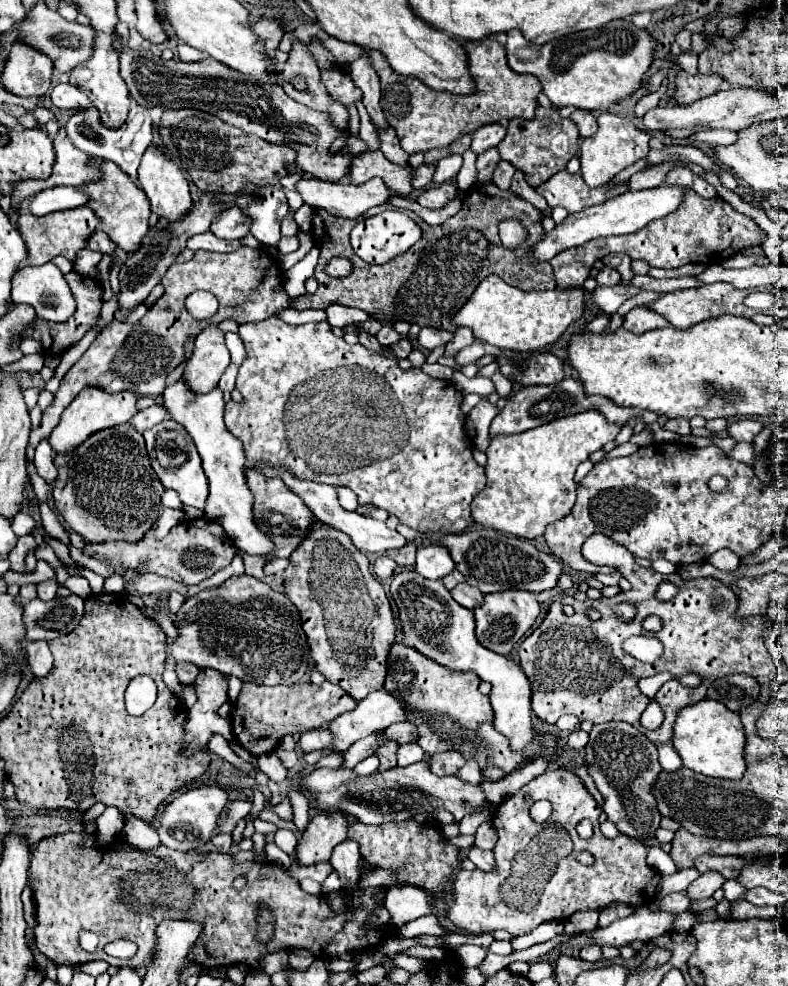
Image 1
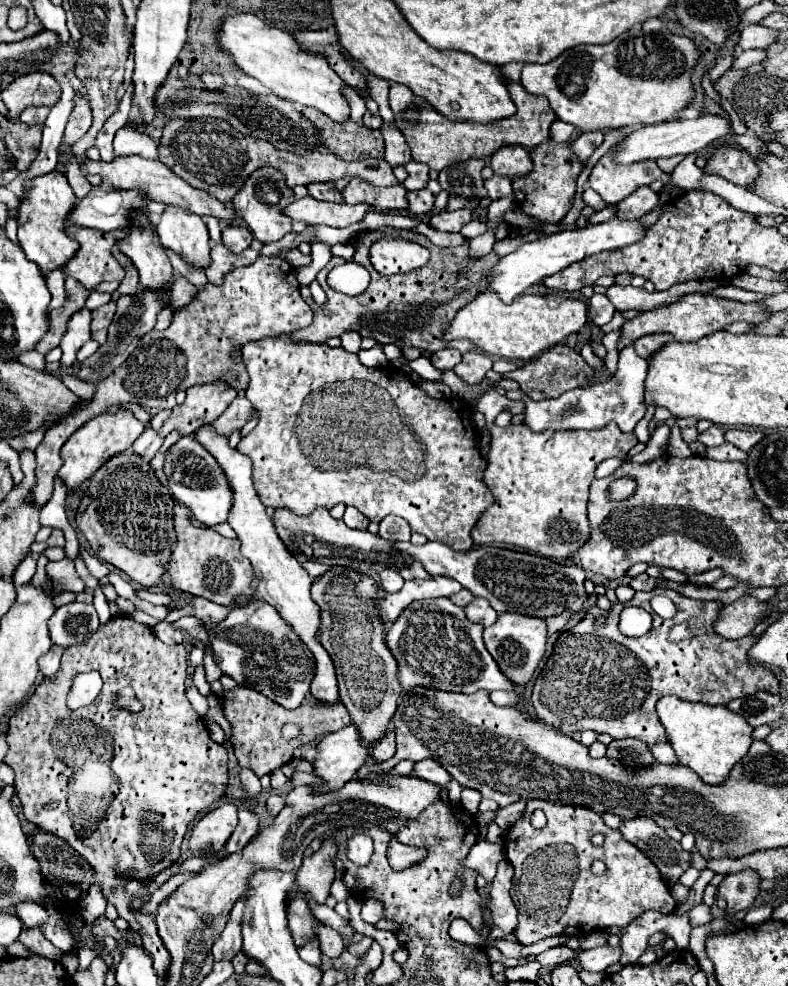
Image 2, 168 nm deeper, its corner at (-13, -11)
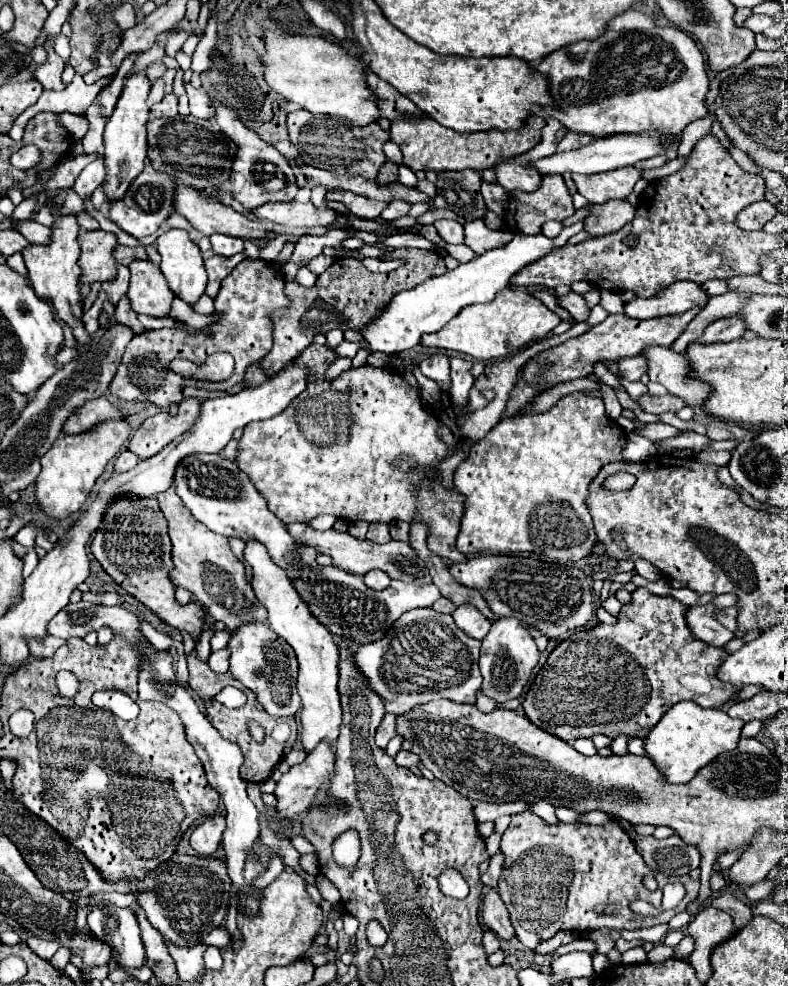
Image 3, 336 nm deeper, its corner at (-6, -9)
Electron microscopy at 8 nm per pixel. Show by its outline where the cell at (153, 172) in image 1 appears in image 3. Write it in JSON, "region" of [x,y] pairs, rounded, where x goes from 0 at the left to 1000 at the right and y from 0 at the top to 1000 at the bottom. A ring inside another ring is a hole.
{"region":[[[217,231],[217,233],[209,233],[199,241],[199,254],[204,258],[202,272],[204,272],[207,280],[209,280],[217,296],[225,302],[235,304],[240,310],[245,310],[260,298],[260,288],[263,288],[263,276],[258,272],[258,262],[255,262],[253,249],[240,243],[240,237],[235,233]]]}

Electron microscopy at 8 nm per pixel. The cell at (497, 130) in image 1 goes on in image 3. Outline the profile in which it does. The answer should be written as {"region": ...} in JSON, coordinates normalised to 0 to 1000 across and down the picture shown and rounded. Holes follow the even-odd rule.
{"region":[[[641,162],[633,168],[628,168],[628,176],[631,185],[646,195],[651,193],[676,195],[687,189],[687,176],[681,172],[669,168],[656,168],[651,162]]]}

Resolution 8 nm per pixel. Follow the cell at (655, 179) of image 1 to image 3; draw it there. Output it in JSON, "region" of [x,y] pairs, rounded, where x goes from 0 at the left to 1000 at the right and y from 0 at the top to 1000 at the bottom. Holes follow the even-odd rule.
{"region":[[[775,203],[763,209],[750,209],[747,217],[742,219],[742,235],[750,239],[768,239],[778,237],[786,231],[791,231],[796,225],[803,223],[806,209],[801,209],[793,203]]]}

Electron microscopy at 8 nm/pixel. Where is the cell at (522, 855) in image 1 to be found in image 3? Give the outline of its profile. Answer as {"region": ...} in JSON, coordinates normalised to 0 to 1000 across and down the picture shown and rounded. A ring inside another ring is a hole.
{"region":[[[669,822],[648,828],[648,836],[636,852],[636,864],[641,871],[631,903],[646,923],[659,955],[671,963],[679,963],[684,955],[702,951],[709,943],[808,943],[846,937],[887,907],[887,892],[879,892],[877,888],[849,890],[821,880],[813,866],[806,862],[803,852],[783,834],[773,838],[742,838],[732,834],[699,838]],[[821,886],[831,888],[836,895],[831,905],[824,905],[813,897],[813,890]],[[846,895],[869,897],[872,907],[862,919],[841,923],[831,931],[816,931],[798,923],[798,915],[808,911],[839,921],[839,903]]]}

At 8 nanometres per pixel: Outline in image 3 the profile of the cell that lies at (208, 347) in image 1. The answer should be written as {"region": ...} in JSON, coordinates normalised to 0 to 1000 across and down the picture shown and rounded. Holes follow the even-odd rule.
{"region":[[[235,406],[227,410],[227,420],[214,422],[212,418],[202,418],[187,424],[176,436],[169,440],[161,456],[176,462],[176,467],[187,467],[204,458],[214,448],[230,442],[242,430],[247,430],[253,422],[255,406]]]}

